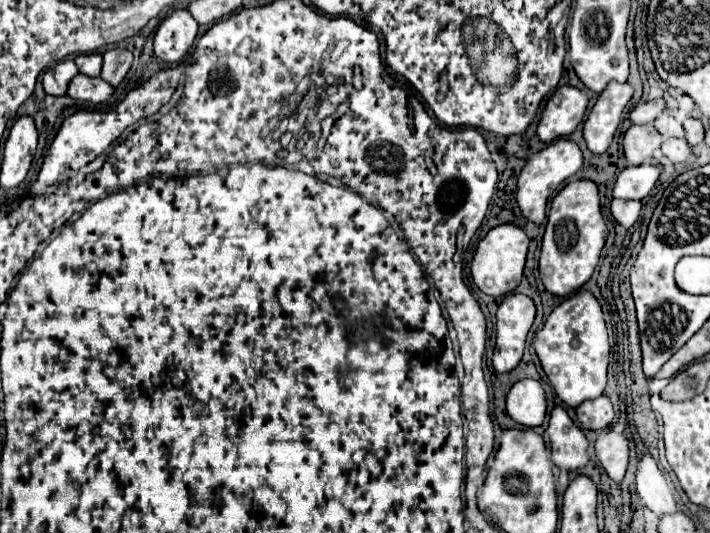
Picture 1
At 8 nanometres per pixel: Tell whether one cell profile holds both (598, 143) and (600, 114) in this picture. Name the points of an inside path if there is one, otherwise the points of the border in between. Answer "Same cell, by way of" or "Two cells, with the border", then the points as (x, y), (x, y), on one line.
Same cell, by way of (605, 129)

